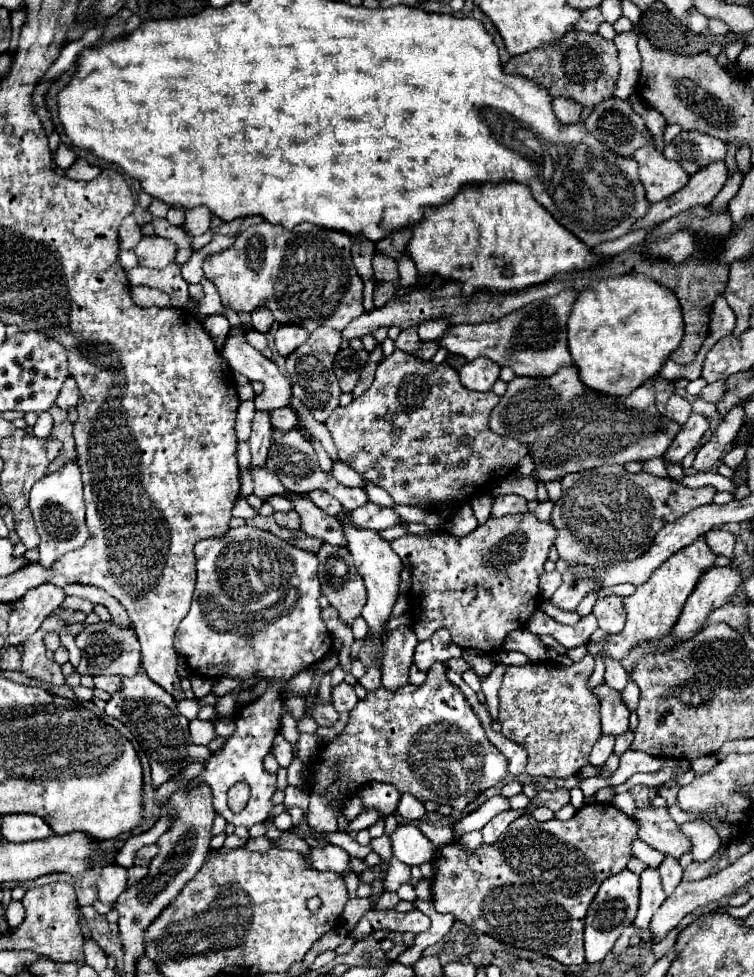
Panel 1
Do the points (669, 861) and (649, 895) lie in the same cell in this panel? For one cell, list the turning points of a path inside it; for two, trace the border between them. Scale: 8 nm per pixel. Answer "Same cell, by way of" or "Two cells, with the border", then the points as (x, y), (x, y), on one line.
Two cells, with the border (658, 868), (658, 870), (660, 871), (662, 886), (664, 887), (664, 892), (667, 897)

